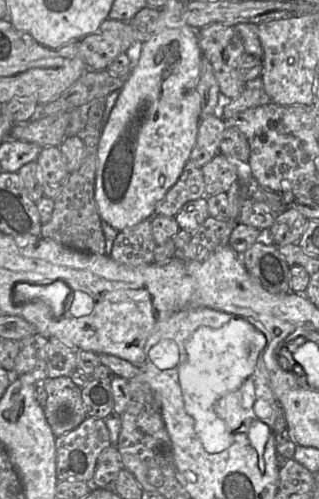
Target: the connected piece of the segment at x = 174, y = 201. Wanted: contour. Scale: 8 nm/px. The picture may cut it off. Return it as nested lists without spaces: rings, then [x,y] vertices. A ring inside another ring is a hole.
[[[187,162],[176,183],[156,205],[154,215],[175,217],[188,202],[205,198],[204,175],[200,168]]]

